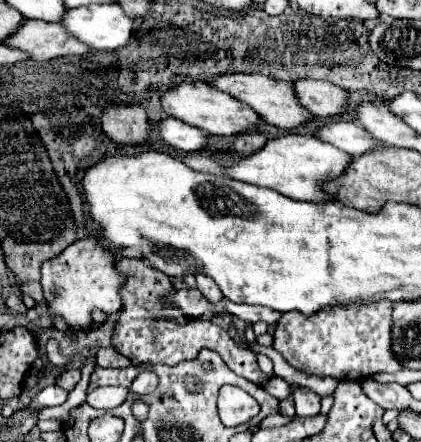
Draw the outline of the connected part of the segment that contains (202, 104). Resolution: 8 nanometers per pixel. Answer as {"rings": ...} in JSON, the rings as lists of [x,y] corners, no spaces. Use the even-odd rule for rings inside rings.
{"rings":[[[184,81],[168,89],[166,93],[162,93],[160,103],[164,113],[168,113],[170,117],[198,127],[210,135],[234,135],[242,131],[252,131],[260,123],[260,117],[246,103],[238,103],[238,99],[230,99],[230,95],[224,95],[222,91],[216,91],[202,81]]]}

